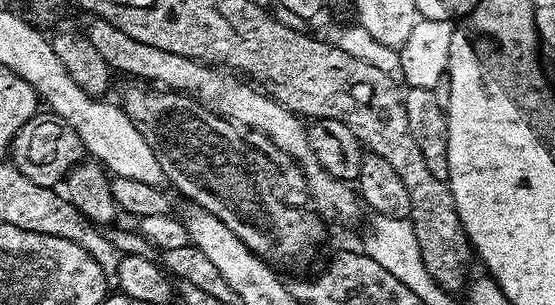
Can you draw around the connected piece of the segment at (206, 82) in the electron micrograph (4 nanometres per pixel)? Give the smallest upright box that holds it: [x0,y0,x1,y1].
[88,17,360,223]

